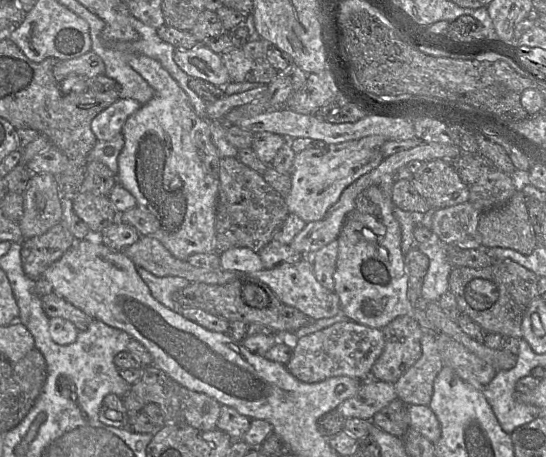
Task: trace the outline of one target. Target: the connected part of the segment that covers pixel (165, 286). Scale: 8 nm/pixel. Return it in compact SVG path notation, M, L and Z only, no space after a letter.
M136 266L136 270L157 301L172 311L180 312L180 308L183 307L173 300L173 295L191 282L177 276L157 277L138 266Z

